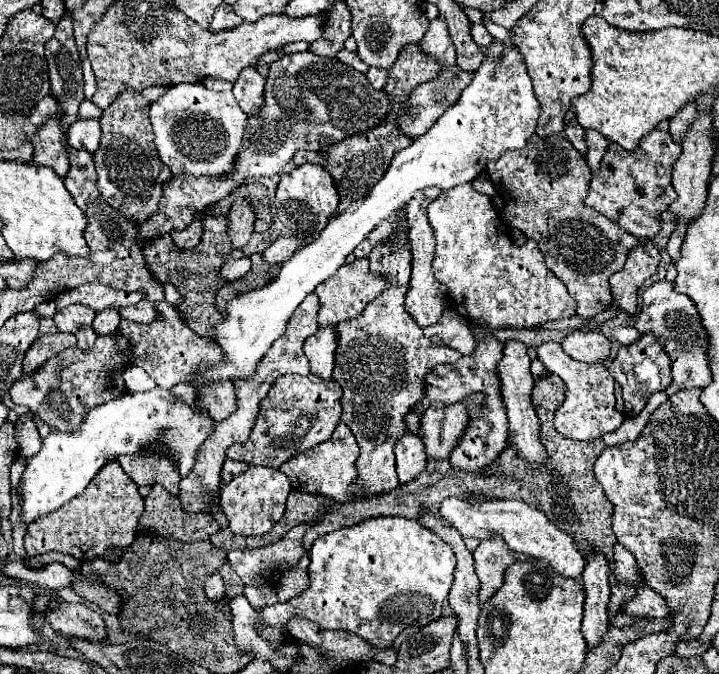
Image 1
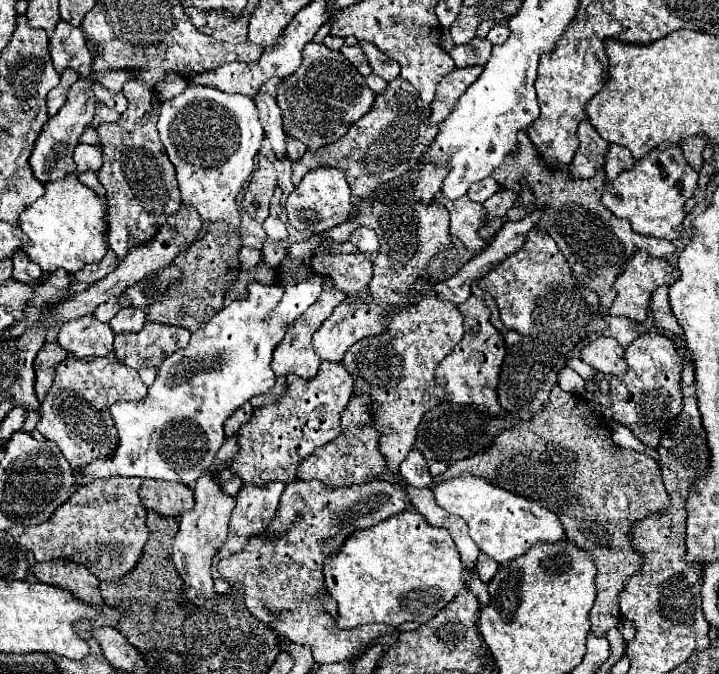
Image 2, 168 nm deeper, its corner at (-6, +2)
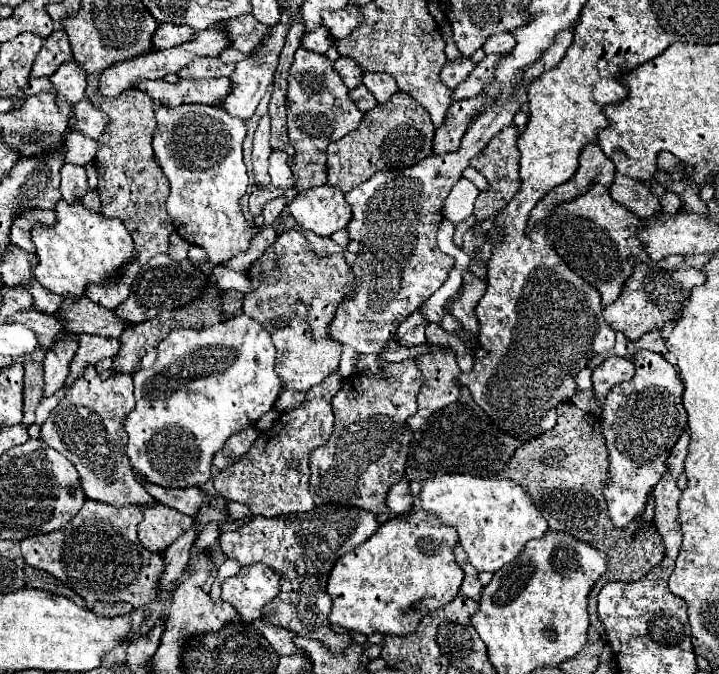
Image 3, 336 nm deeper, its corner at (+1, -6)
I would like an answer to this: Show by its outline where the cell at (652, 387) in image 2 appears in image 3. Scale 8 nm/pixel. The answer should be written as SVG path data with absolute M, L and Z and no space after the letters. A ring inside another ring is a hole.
M638 351L632 357L632 363L636 367L636 375L622 385L616 385L610 389L606 399L600 401L602 405L602 435L606 437L606 447L610 453L610 479L604 489L604 497L608 501L608 511L616 527L626 527L634 517L638 517L644 511L644 505L648 501L650 491L662 477L666 465L666 457L670 455L670 449L678 441L680 433L686 427L686 409L682 405L682 381L678 379L678 371L654 351Z

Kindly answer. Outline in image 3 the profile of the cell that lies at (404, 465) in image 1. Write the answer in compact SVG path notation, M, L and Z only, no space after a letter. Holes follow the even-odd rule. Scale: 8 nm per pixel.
M402 479L398 485L394 485L390 489L386 505L388 505L388 509L392 513L406 513L406 511L410 511L412 503L414 503L414 497L410 493L410 481L408 479Z

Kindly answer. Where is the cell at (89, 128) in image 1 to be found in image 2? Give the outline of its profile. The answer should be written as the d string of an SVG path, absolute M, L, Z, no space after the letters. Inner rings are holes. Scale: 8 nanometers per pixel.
M79 143L73 151L73 161L77 165L77 175L85 173L85 171L99 171L101 169L101 149L95 145L85 145Z

